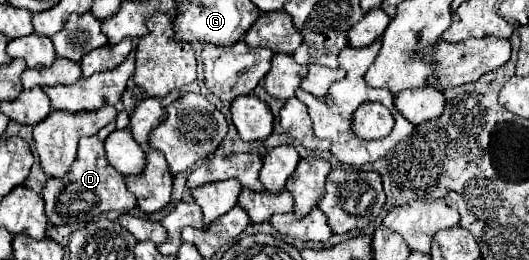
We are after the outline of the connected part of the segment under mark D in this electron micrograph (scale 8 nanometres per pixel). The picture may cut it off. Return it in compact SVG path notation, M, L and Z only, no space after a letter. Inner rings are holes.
M97 136L79 140L77 160L71 164L67 176L49 178L41 196L45 202L45 214L53 226L63 226L63 224L75 226L81 222L89 222L93 216L103 212L131 210L137 206L135 196L123 182L123 174L119 174L107 162L103 142Z

